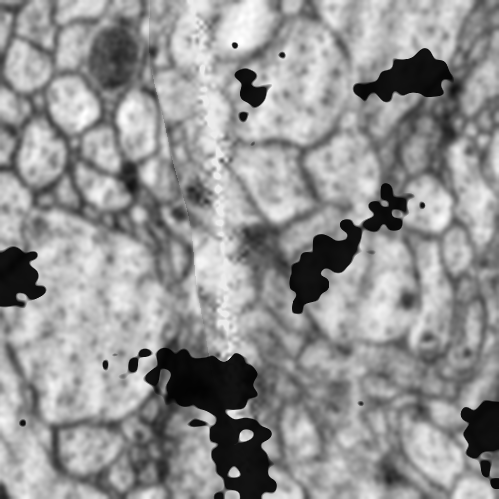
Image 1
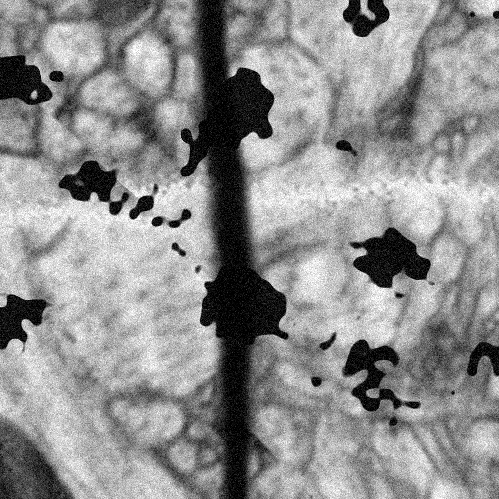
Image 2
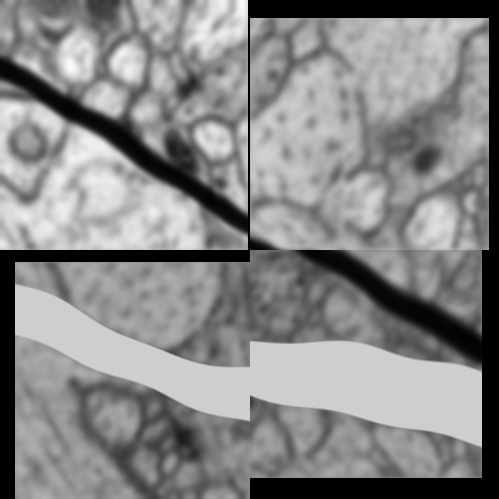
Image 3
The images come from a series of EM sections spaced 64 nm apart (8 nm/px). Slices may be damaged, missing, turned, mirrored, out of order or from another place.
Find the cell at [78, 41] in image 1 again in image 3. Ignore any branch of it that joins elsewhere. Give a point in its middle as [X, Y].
[100, 3]

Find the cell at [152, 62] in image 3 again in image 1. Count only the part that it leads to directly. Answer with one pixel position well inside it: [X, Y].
[173, 98]

